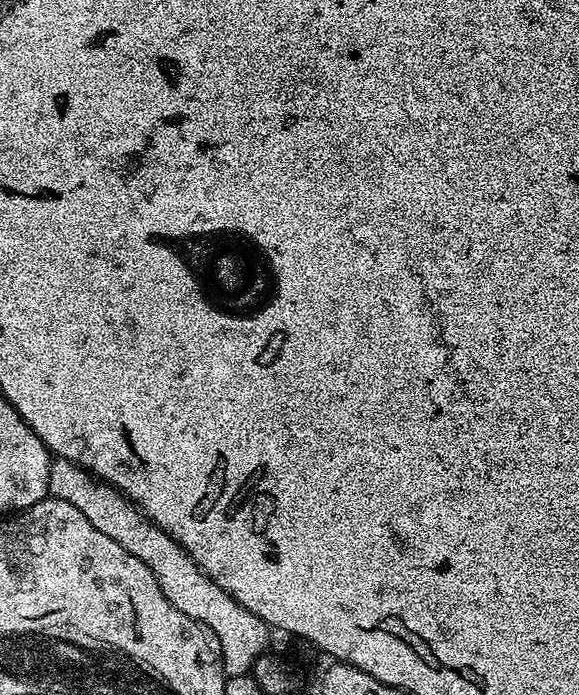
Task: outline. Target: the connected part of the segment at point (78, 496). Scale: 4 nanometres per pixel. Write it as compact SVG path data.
M56 458L50 466L48 496L54 500L70 502L70 506L78 506L78 510L82 510L82 514L90 518L90 523L102 530L102 534L114 538L114 542L118 542L122 550L134 554L138 562L146 562L146 566L150 566L154 578L158 578L158 586L162 586L162 594L170 598L170 606L182 610L186 618L194 618L194 622L209 628L214 638L218 638L218 646L224 659L225 677L249 675L257 658L269 651L268 624L262 622L262 618L250 614L246 606L242 606L231 594L216 585L175 538L153 524L117 488L97 480L92 473L74 462Z

